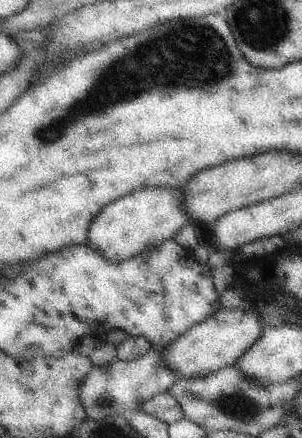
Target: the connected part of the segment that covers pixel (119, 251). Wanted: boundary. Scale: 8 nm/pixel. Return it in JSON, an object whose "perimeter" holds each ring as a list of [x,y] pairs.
{"perimeter":[[[148,186],[126,198],[108,204],[90,224],[87,243],[96,254],[104,254],[110,262],[124,262],[136,258],[138,254],[156,248],[165,240],[175,238],[176,234],[190,224],[190,216],[184,212],[184,192]]]}

